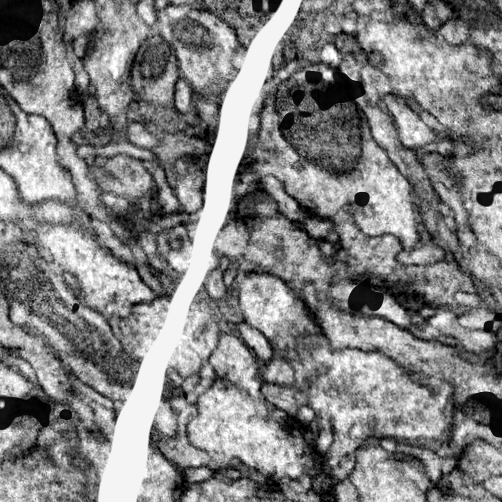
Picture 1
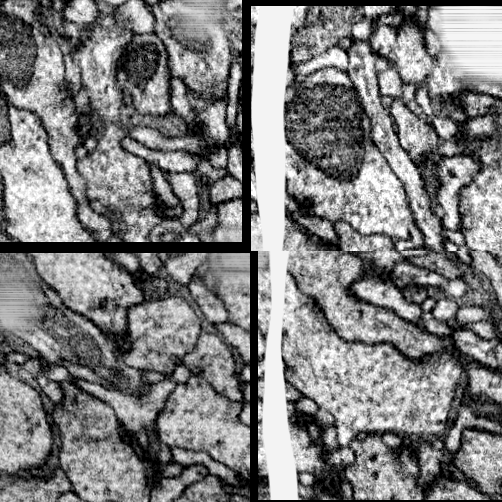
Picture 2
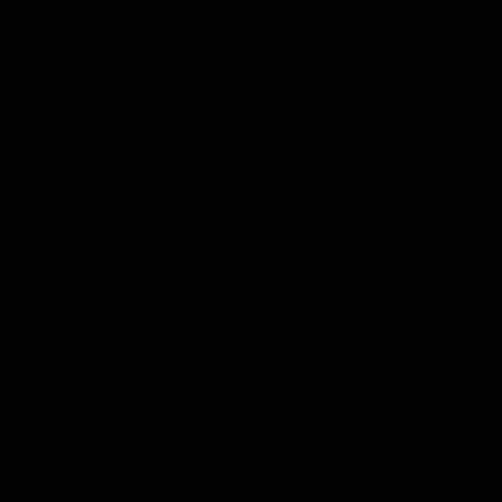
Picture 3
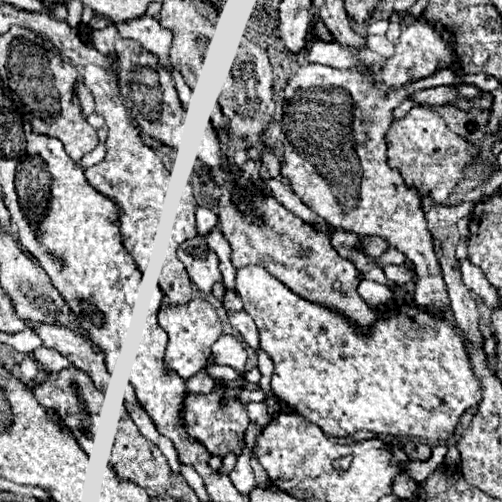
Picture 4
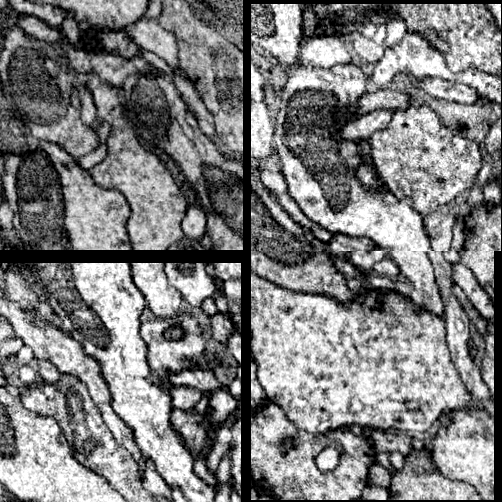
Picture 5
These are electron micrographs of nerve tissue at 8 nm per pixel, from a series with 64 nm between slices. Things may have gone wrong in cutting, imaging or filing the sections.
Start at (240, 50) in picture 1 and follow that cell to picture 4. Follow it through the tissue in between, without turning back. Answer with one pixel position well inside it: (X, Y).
(270, 165)

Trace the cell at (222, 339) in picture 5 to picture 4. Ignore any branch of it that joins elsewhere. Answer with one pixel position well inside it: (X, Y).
(232, 302)

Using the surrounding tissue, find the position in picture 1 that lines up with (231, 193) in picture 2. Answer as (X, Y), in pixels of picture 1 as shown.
(261, 208)

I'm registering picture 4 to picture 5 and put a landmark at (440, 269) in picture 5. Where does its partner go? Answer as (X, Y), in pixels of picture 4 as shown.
(453, 273)

